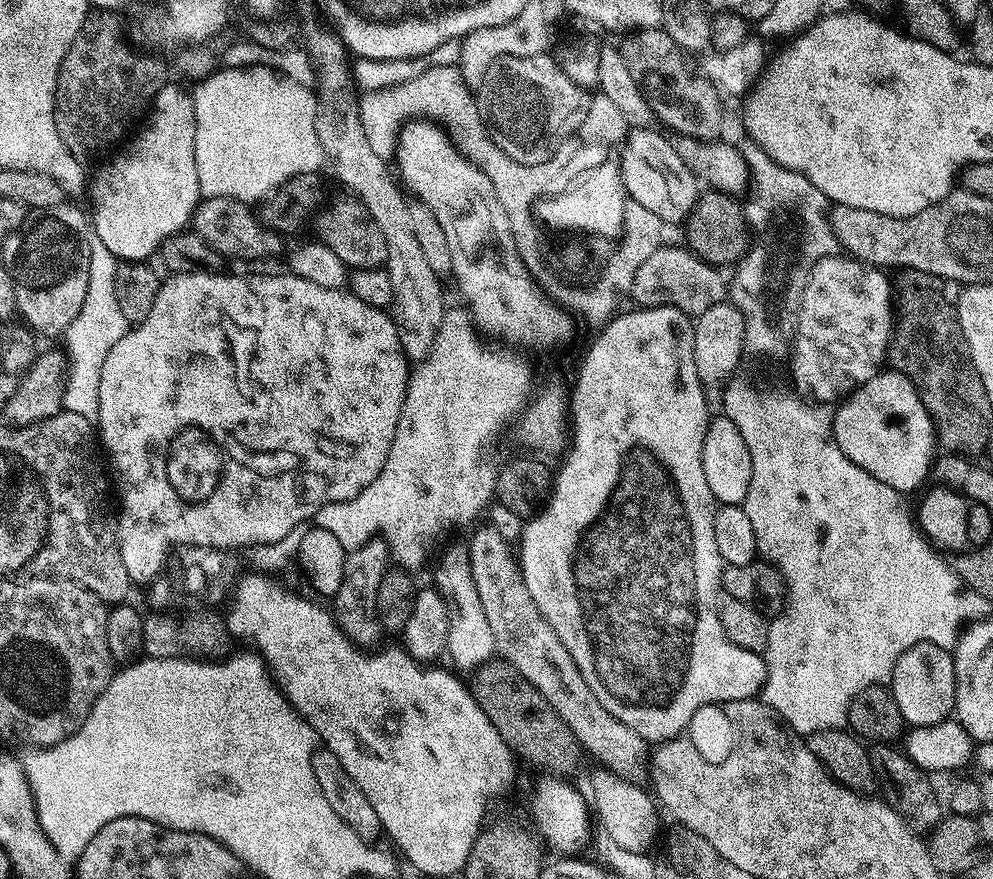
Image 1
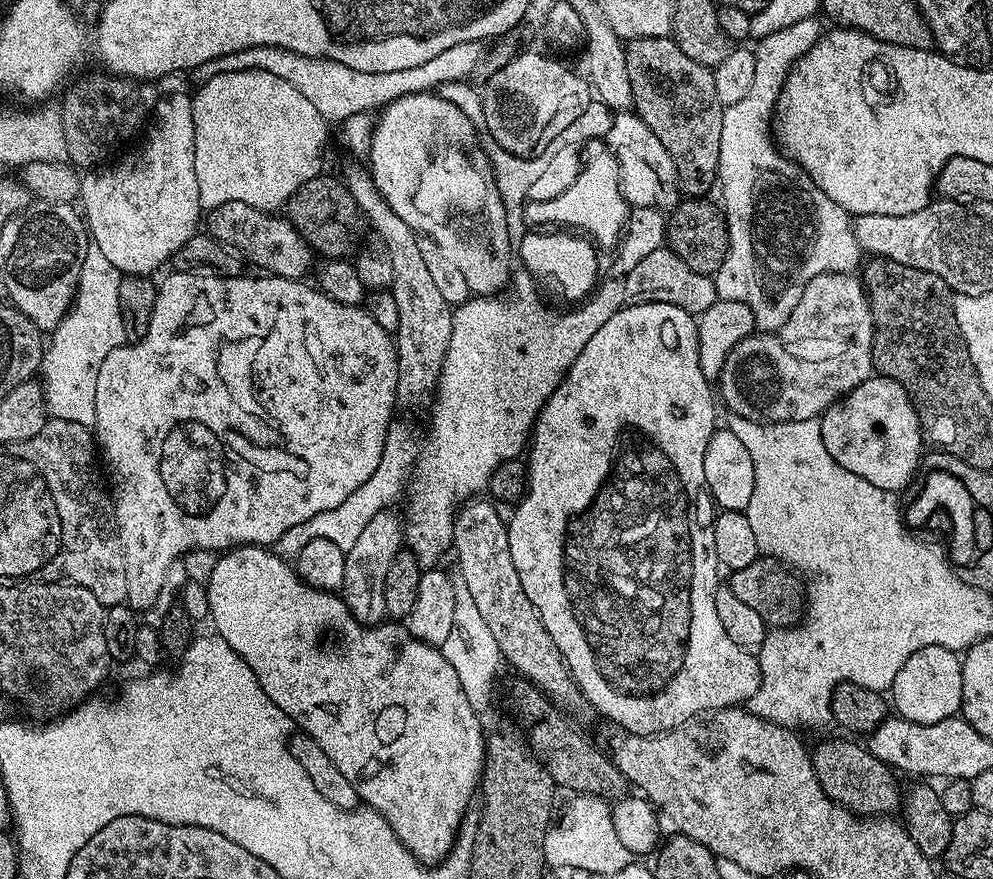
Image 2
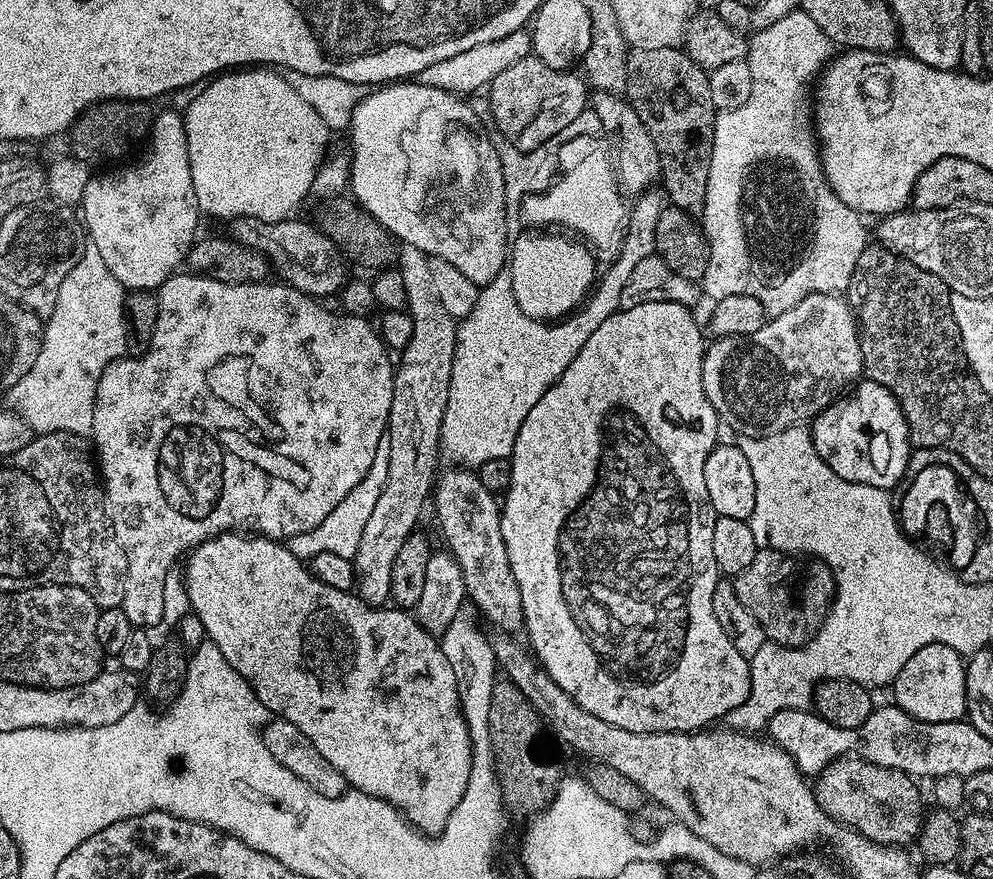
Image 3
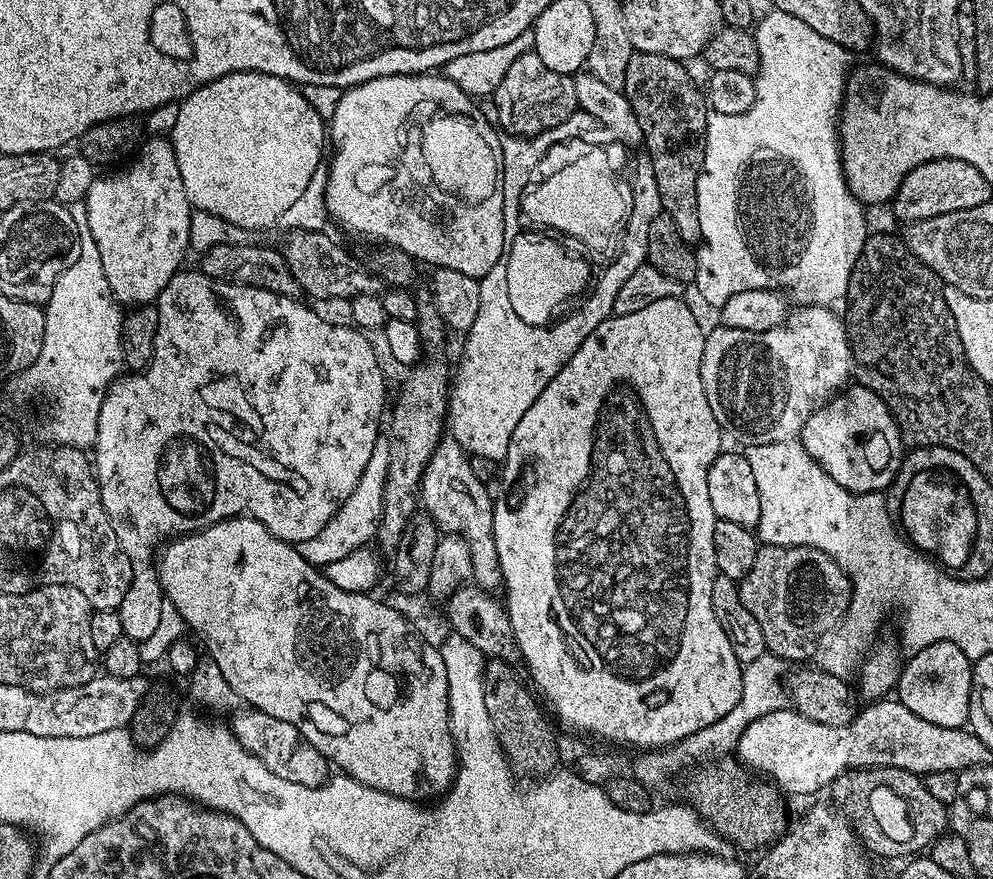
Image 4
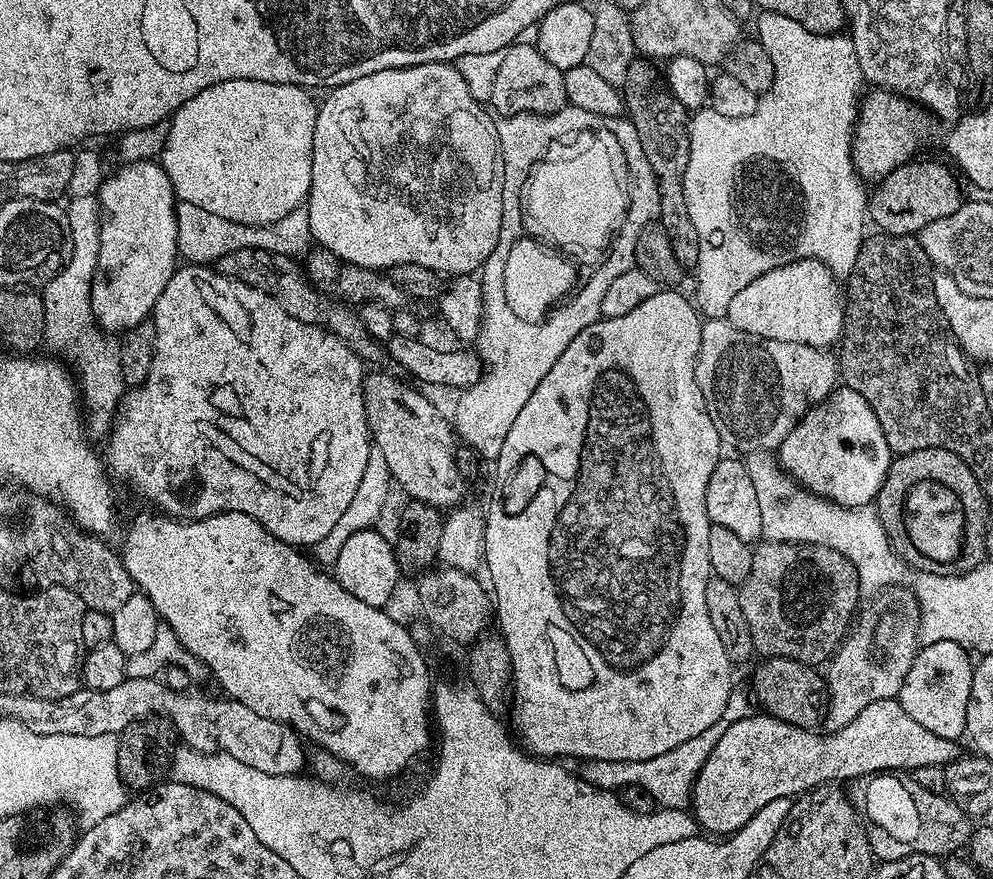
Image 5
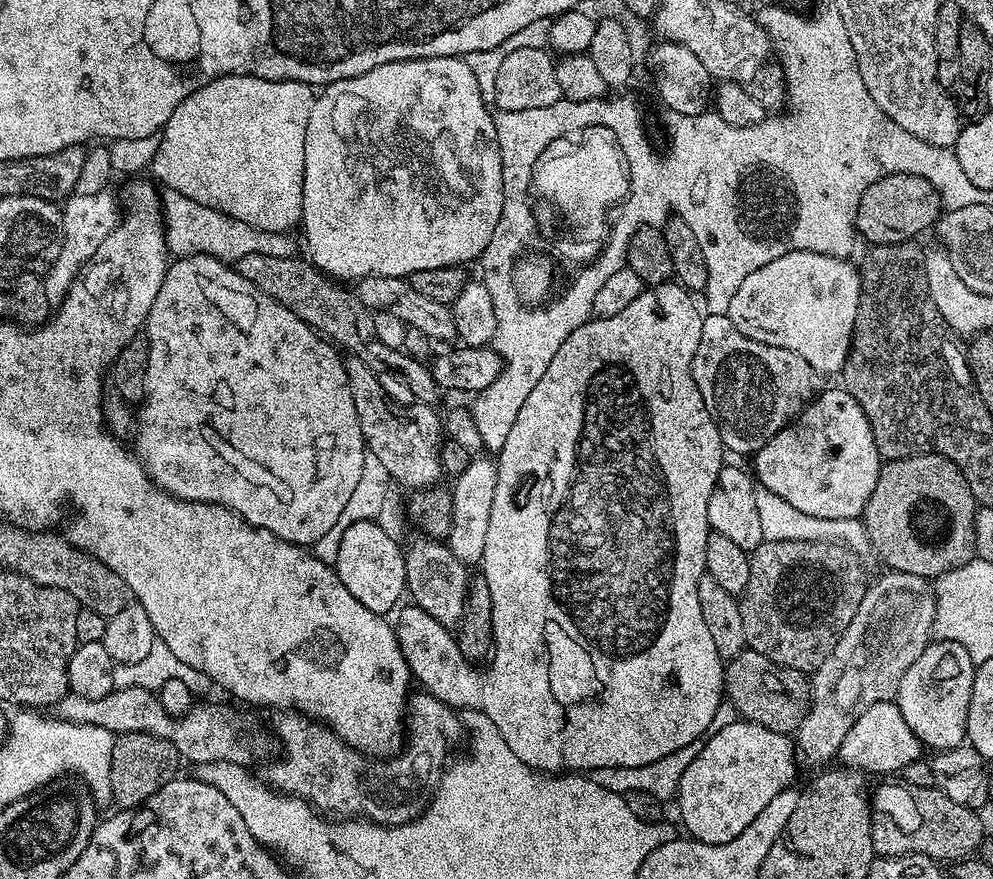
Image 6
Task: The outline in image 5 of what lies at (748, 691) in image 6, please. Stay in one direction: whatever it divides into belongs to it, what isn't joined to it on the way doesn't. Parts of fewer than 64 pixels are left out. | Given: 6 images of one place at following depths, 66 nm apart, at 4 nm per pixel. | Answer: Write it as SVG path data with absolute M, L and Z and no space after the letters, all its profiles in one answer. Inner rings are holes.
M781 656L764 658L759 661L756 673L752 676L752 688L760 699L765 713L782 722L790 722L799 728L817 727L816 723L826 716L826 680L820 676L811 664L803 664L797 660L787 660Z

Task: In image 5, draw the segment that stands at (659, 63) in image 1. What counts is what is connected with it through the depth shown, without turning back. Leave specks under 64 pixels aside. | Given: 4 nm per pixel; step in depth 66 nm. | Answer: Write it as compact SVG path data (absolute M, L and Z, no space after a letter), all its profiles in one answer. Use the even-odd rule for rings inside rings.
M648 58L633 60L622 89L624 107L627 119L636 128L647 167L656 176L656 189L660 192L658 223L666 230L670 246L674 246L674 258L678 258L681 269L692 270L700 257L700 243L698 230L694 230L694 222L690 222L690 210L684 197L690 112L668 88L661 69L659 72L652 64L655 63Z

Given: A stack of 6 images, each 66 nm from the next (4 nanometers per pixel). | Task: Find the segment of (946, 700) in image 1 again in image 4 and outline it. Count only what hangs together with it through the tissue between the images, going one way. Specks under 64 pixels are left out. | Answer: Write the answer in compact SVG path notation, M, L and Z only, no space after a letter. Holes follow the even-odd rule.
M934 642L922 650L911 653L903 661L900 680L895 687L898 699L906 706L906 710L914 710L918 718L926 718L926 722L934 722L934 726L965 727L968 723L968 707L972 689L972 665L973 661L969 660L966 654L962 654L962 650L958 650L954 642Z

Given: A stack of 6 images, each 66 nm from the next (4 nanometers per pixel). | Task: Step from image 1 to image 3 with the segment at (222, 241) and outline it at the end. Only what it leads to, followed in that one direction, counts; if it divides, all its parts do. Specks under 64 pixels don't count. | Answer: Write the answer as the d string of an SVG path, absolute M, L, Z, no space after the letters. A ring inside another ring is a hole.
M238 216L231 221L230 236L242 246L261 252L283 283L313 298L335 297L350 276L344 269L345 257L336 249L336 243L321 232L315 223L307 224L304 220L296 219L262 222L258 218Z

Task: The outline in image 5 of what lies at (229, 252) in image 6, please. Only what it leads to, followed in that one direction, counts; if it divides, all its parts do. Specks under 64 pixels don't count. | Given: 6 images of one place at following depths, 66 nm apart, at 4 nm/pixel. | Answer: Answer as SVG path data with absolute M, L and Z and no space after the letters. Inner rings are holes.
M182 200L176 205L176 225L178 226L176 250L189 264L212 266L226 254L247 248L270 250L274 254L286 254L293 258L300 258L309 251L313 243L310 218L307 207L304 206L294 209L276 224L243 224L242 222L230 222L230 218L222 218L219 214L202 210Z

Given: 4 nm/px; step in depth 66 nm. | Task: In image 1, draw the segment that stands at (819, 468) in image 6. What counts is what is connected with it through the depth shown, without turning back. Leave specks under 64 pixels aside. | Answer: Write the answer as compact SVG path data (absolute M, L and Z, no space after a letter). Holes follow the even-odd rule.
M882 370L843 397L838 407L832 418L832 439L854 466L862 466L878 482L901 494L909 494L927 481L934 463L932 451L937 451L938 441L930 414L922 406L910 378Z

